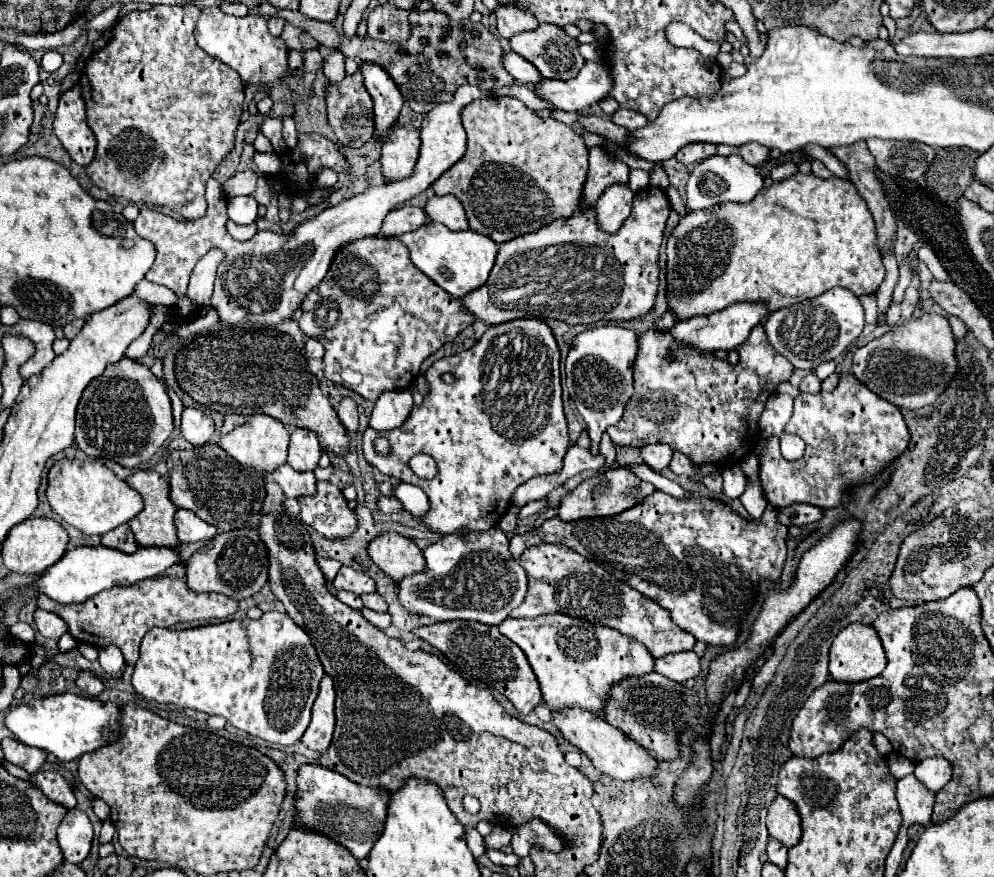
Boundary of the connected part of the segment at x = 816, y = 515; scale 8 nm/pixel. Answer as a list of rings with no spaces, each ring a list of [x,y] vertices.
[[[800,503],[800,505],[788,505],[784,509],[778,511],[778,519],[782,525],[786,527],[804,527],[804,525],[810,525],[810,523],[816,523],[824,517],[824,511],[820,507],[814,507],[814,505],[806,505],[806,503]]]

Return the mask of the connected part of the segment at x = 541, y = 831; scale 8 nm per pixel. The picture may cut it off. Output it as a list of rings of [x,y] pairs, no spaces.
[[[530,819],[528,823],[524,823],[524,827],[514,827],[510,845],[518,857],[528,857],[534,847],[548,851],[562,851],[564,837],[552,831],[552,827],[548,827],[544,821]]]

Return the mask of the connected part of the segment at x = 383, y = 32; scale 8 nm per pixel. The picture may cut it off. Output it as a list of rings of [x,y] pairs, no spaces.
[[[392,3],[378,5],[368,13],[368,37],[380,41],[404,41],[412,33],[408,23],[408,11],[398,9]]]

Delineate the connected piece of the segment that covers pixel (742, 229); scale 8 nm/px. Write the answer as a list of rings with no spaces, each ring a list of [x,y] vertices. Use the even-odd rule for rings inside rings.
[[[796,173],[784,181],[776,181],[770,185],[770,189],[762,189],[750,203],[740,205],[740,203],[720,203],[718,207],[714,207],[716,211],[704,209],[704,211],[690,211],[686,213],[678,225],[674,227],[672,235],[666,241],[666,299],[668,299],[668,309],[676,315],[678,321],[686,321],[692,319],[694,315],[706,315],[706,311],[720,311],[732,303],[764,303],[768,307],[768,311],[776,311],[780,307],[790,307],[796,305],[804,299],[812,299],[818,297],[820,293],[834,289],[834,287],[844,287],[850,289],[854,295],[872,295],[878,291],[878,287],[884,281],[884,265],[882,265],[882,255],[880,249],[876,245],[876,225],[872,219],[872,213],[866,205],[866,201],[862,199],[862,195],[856,191],[856,187],[848,181],[848,179],[840,179],[840,177],[828,177],[828,179],[820,179],[816,175],[804,175],[804,173]]]

